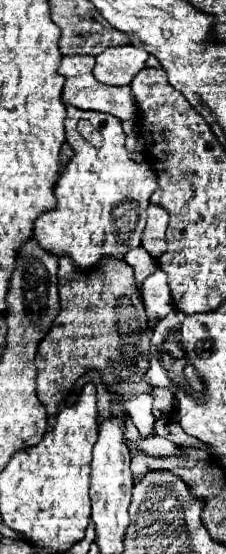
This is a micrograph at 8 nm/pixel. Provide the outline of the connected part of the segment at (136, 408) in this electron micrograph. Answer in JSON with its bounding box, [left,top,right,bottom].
[126,393,156,439]

